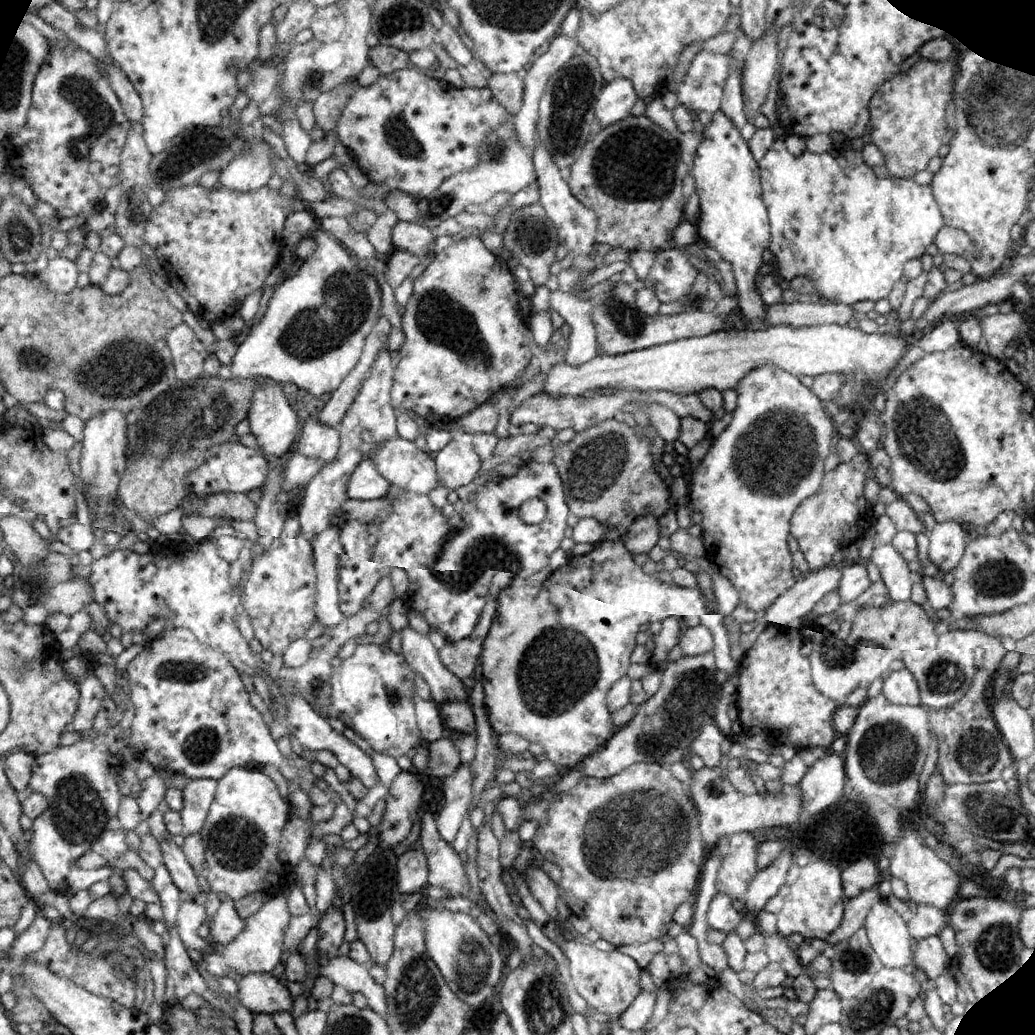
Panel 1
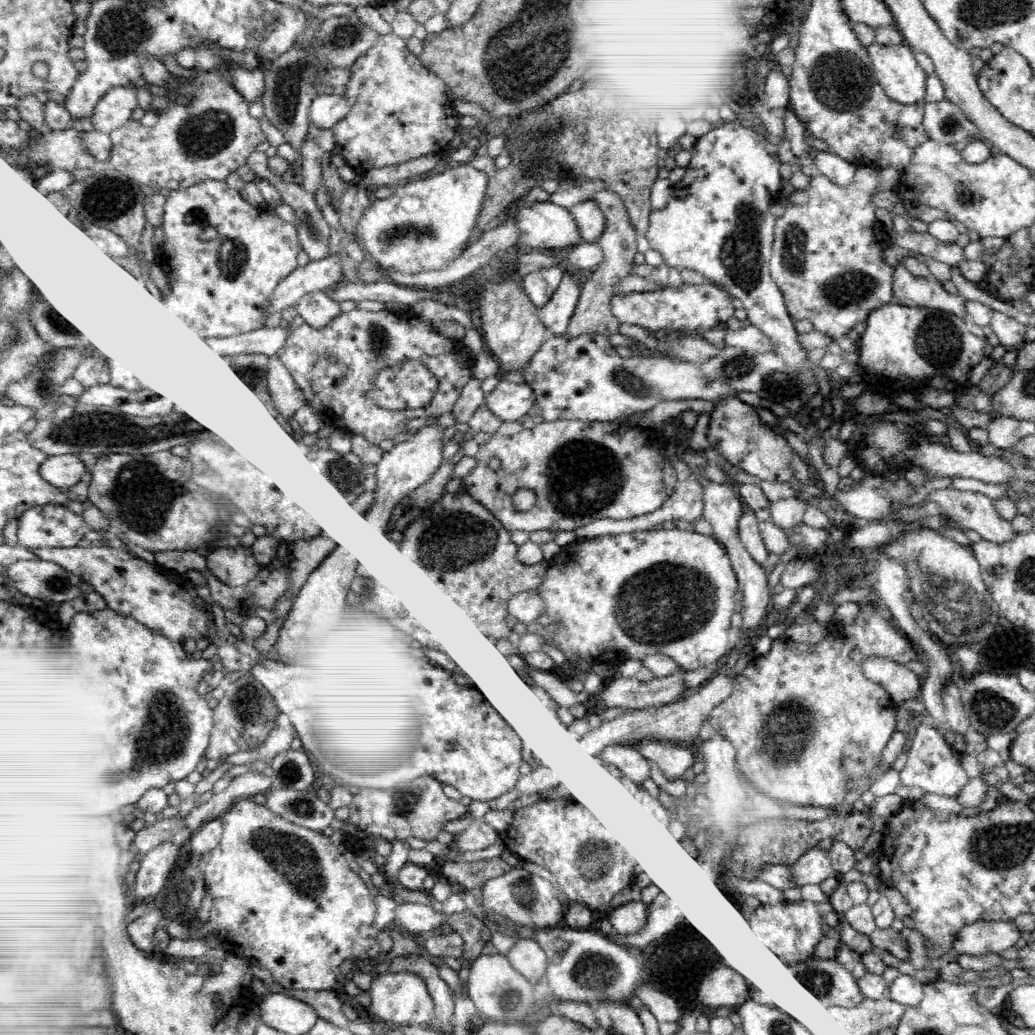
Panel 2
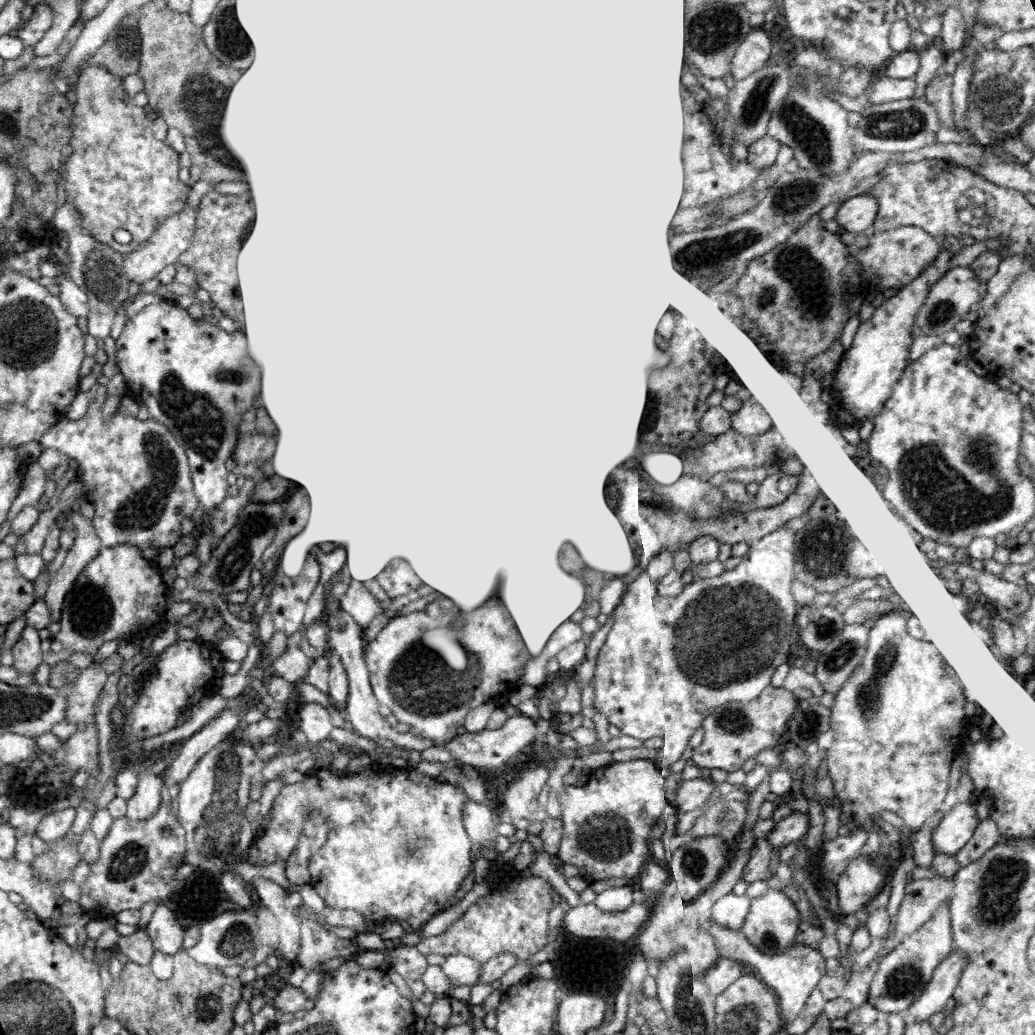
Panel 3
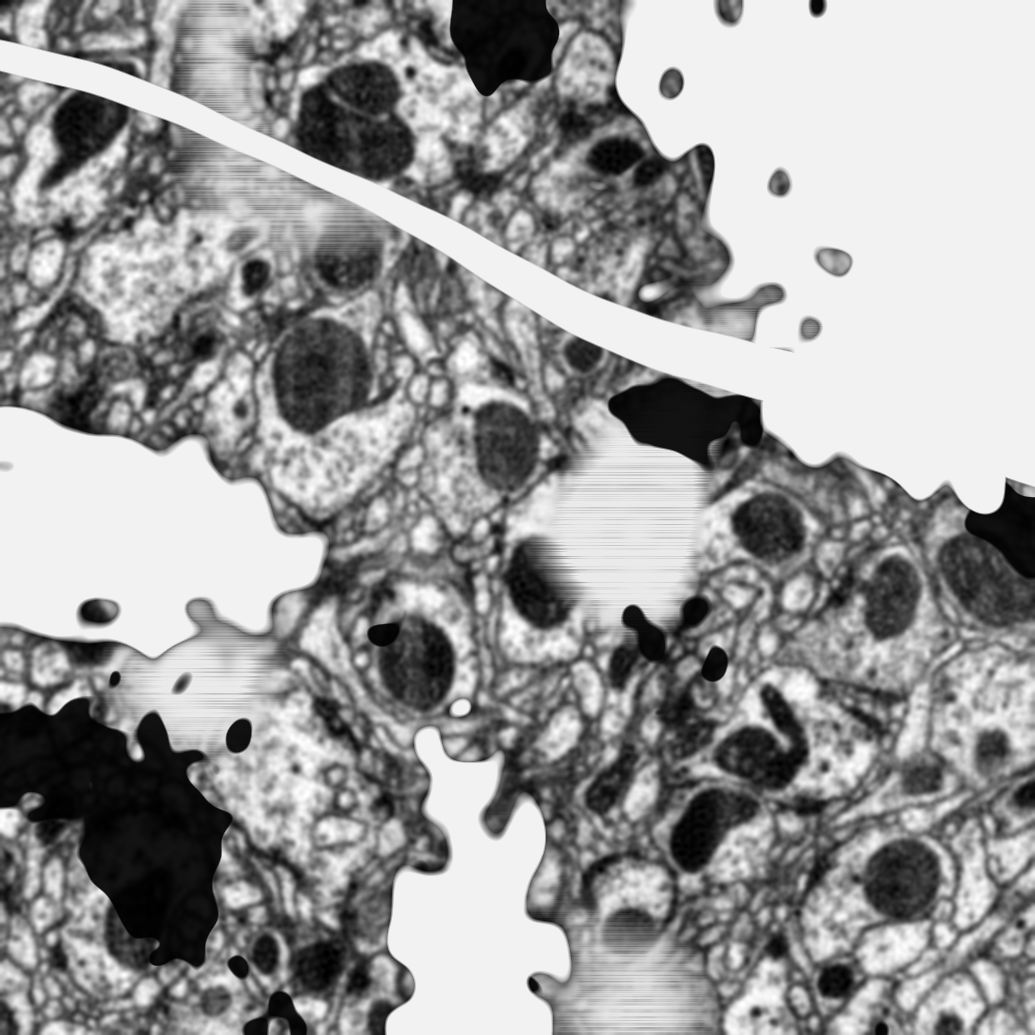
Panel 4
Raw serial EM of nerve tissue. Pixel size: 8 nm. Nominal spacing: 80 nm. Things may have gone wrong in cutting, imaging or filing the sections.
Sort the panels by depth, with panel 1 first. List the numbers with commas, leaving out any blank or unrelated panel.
1, 2, 3, 4

